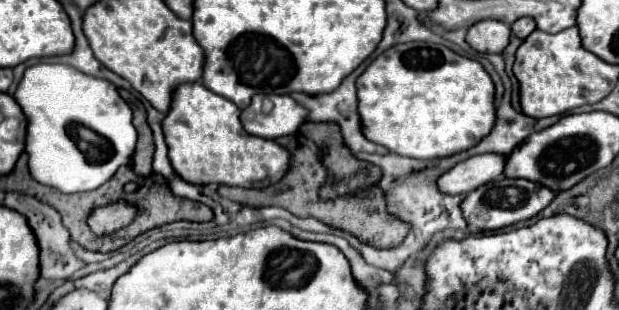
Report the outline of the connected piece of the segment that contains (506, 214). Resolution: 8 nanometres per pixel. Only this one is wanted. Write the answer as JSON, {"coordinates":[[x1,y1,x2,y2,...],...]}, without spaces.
{"coordinates":[[501,176,495,182,489,182,477,190,469,192,461,206,463,206,463,216,469,224,469,230,483,232,483,230,497,230,503,226,511,226,515,222,529,220,529,218,537,216,543,208,547,208,555,196,557,196,557,192,553,192,537,182,529,182,525,178]]}

